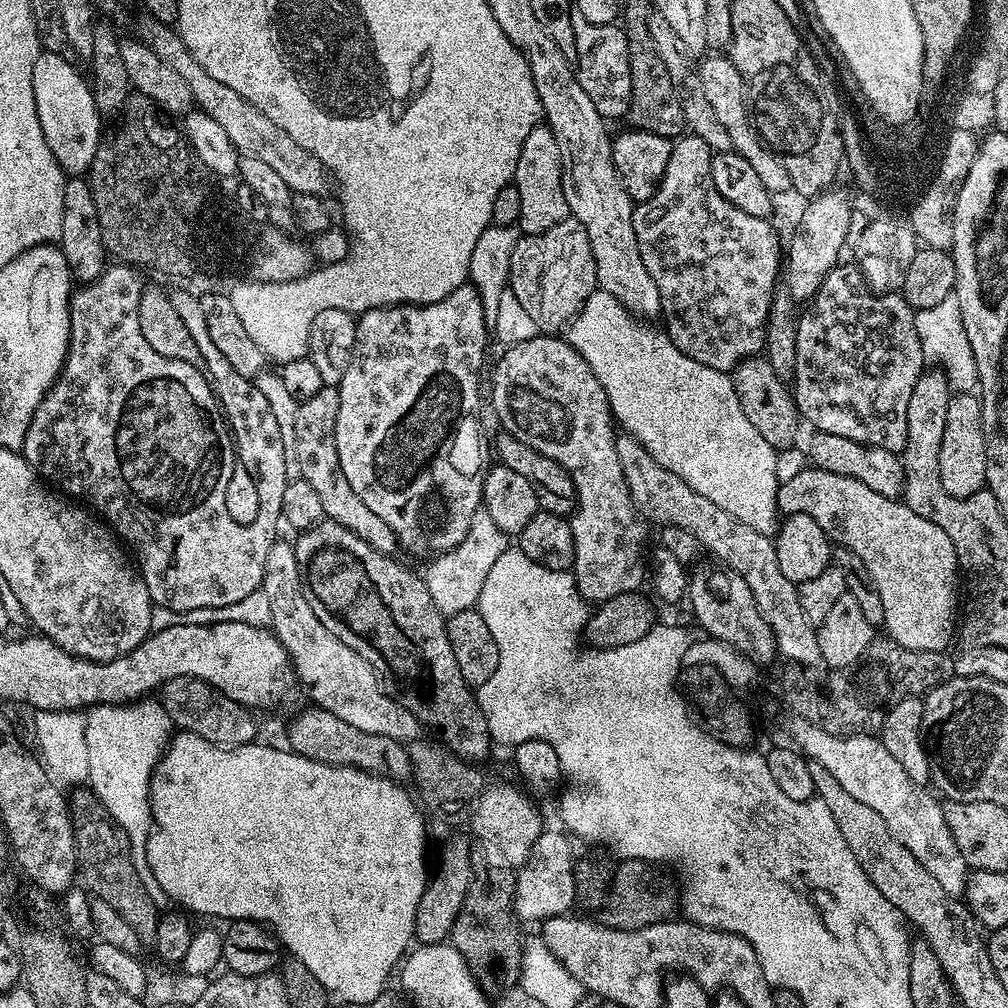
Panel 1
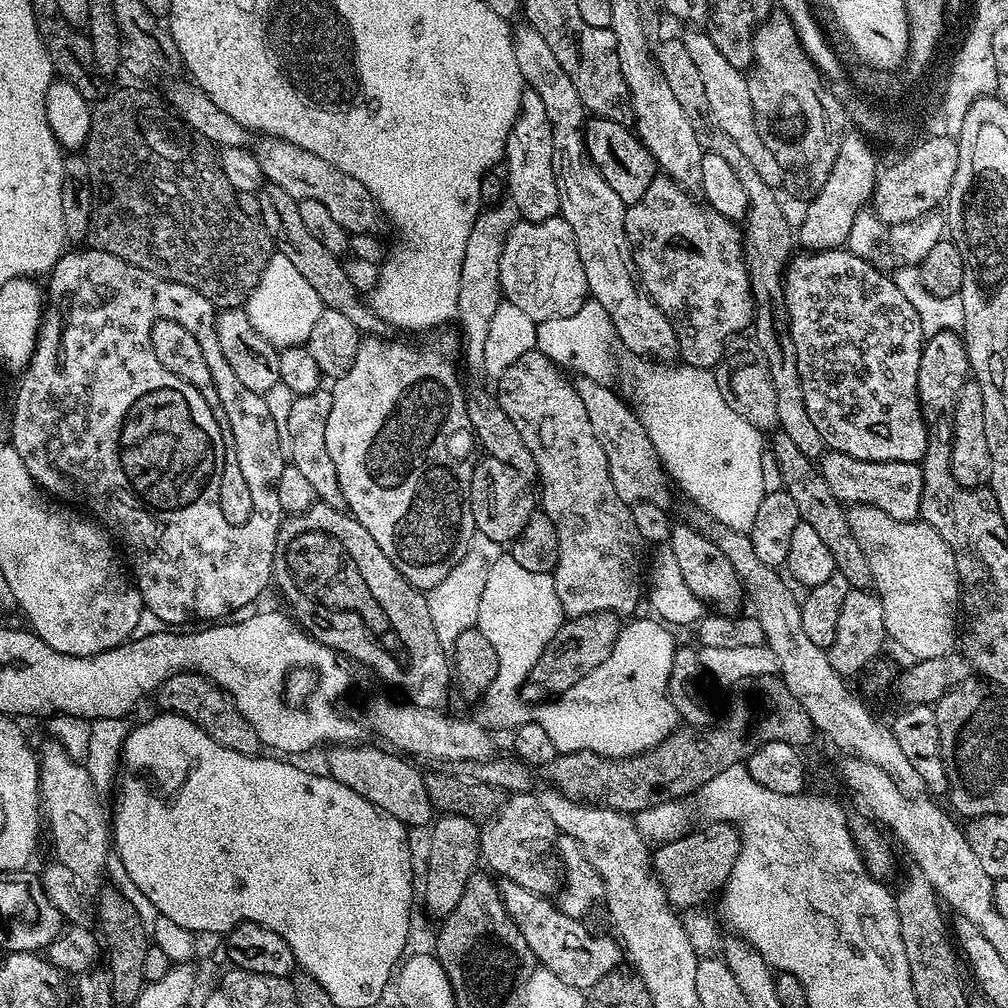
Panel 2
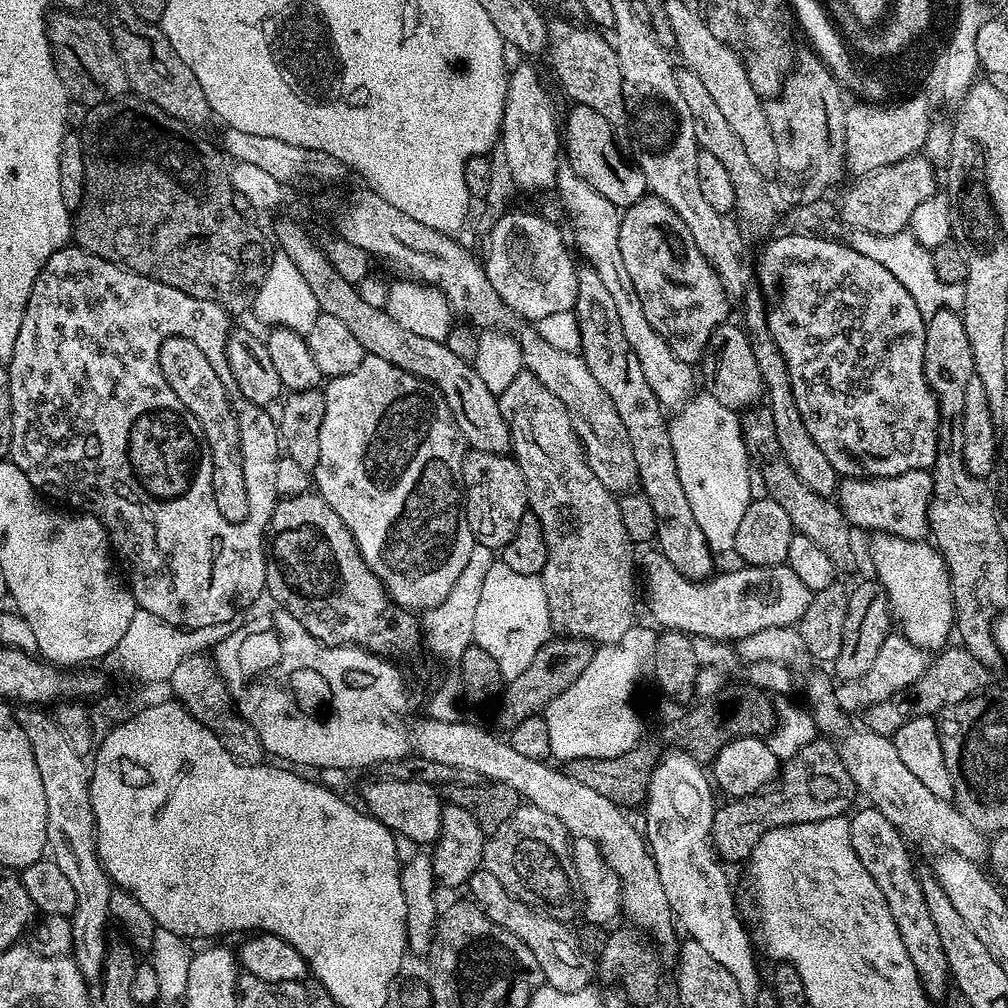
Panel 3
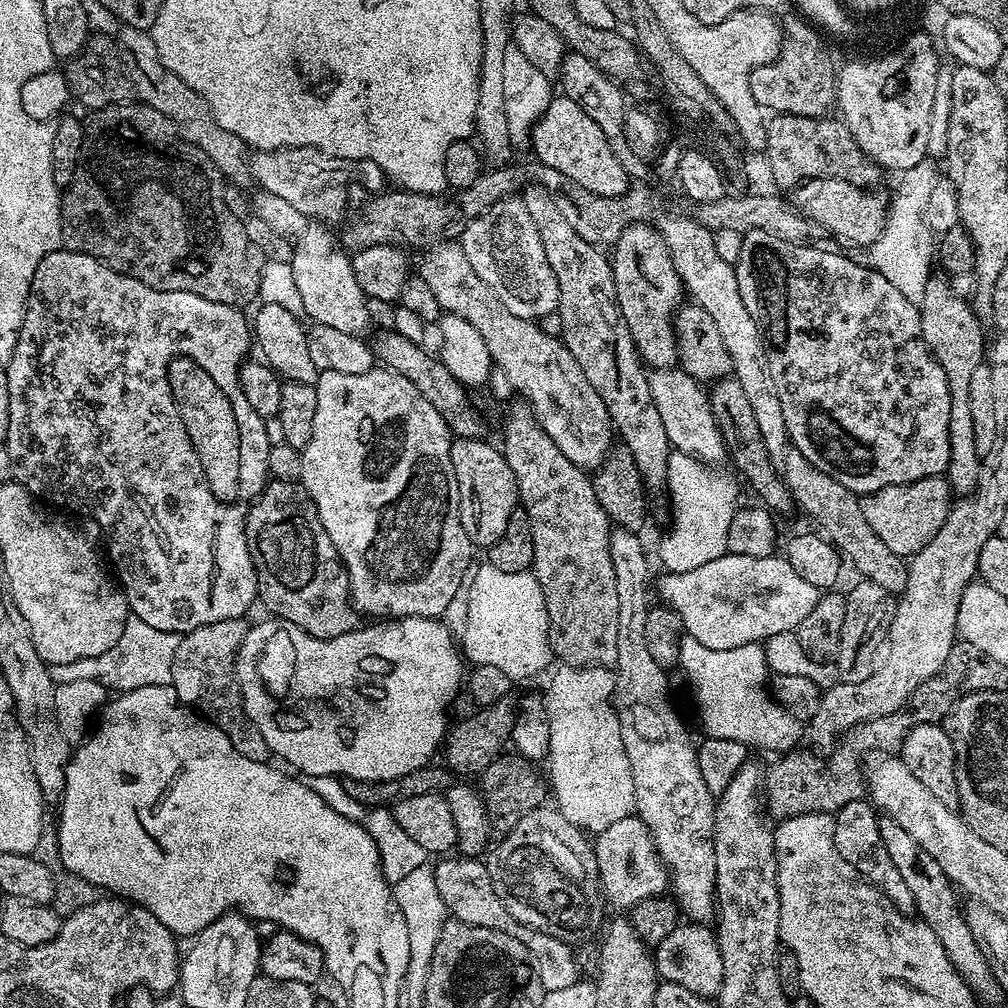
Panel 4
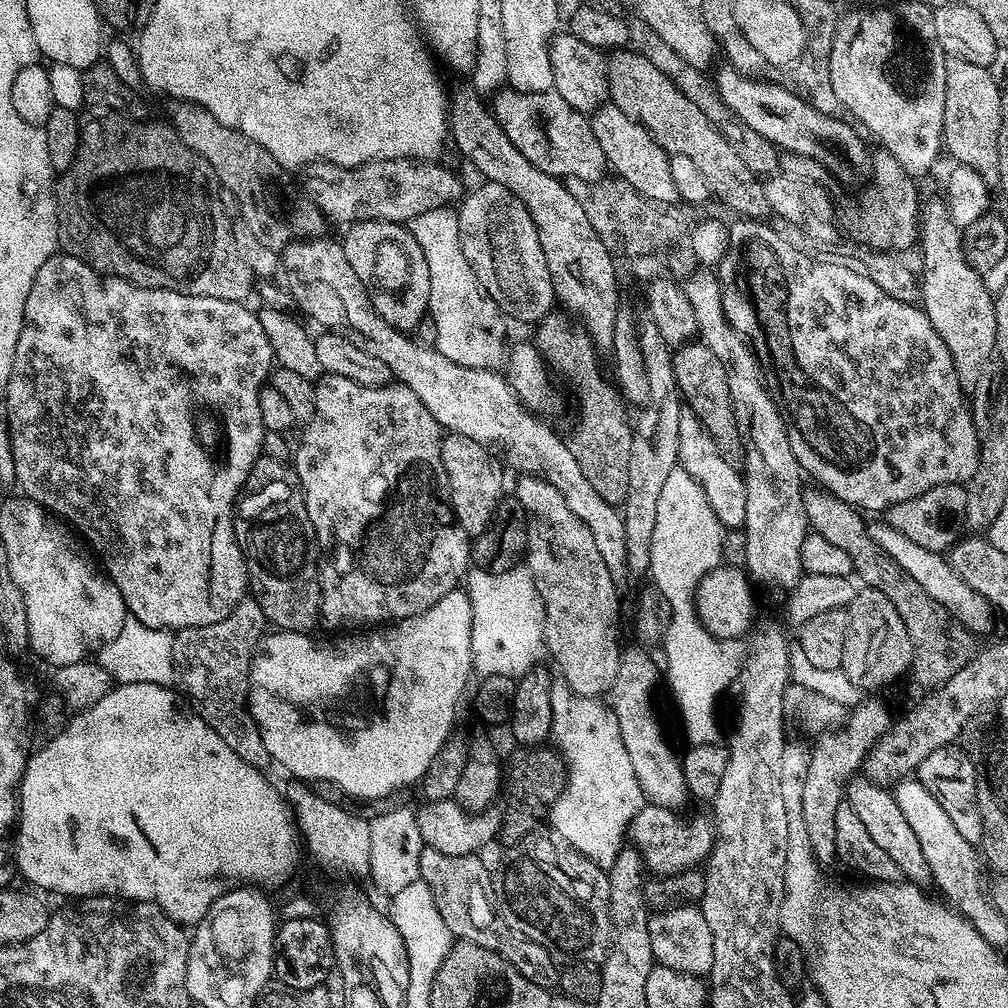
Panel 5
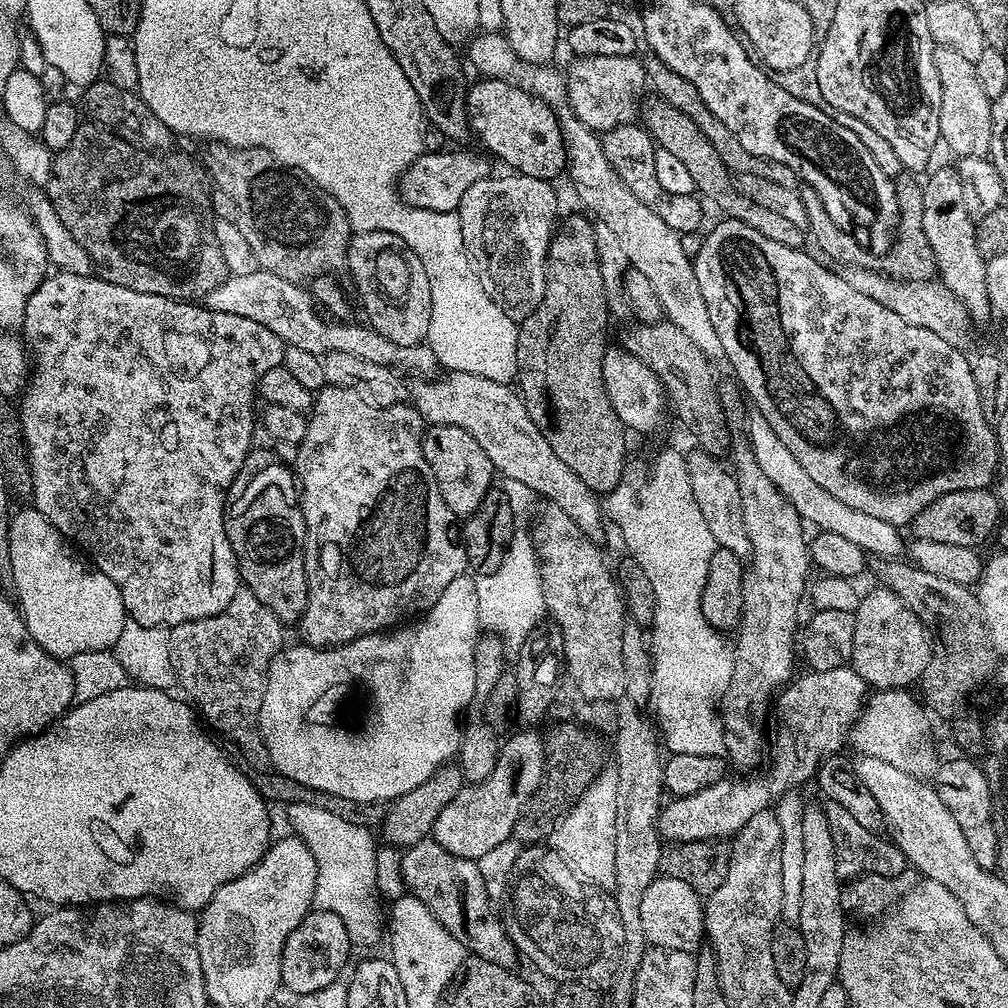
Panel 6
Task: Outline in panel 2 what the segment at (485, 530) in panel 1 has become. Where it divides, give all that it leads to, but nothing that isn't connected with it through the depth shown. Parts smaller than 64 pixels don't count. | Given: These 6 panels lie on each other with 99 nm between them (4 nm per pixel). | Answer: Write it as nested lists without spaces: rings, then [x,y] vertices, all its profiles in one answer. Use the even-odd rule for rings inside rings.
[[[481,532],[471,536],[470,546],[466,554],[451,568],[450,574],[438,584],[429,589],[427,606],[430,610],[431,622],[438,640],[445,648],[453,647],[458,636],[470,627],[475,627],[478,616],[478,607],[482,592],[486,588],[487,575],[493,561],[502,555],[502,546],[491,541]]]

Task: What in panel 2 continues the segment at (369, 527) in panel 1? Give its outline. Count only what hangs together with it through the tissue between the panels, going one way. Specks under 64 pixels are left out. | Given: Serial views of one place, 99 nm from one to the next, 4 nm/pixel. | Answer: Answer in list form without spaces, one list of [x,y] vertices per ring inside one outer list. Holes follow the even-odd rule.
[[[320,387],[310,394],[302,394],[293,399],[290,406],[290,418],[282,421],[282,427],[290,430],[290,464],[297,467],[316,491],[317,501],[329,504],[331,508],[340,508],[344,504],[344,495],[338,486],[338,474],[330,454],[326,450],[326,418],[330,418],[332,393],[327,387]]]

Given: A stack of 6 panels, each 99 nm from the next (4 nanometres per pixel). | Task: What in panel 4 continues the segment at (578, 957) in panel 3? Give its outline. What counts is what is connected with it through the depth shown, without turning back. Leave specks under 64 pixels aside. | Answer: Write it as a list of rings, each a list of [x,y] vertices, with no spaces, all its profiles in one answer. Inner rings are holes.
[[[444,858],[440,865],[435,865],[435,876],[441,898],[451,915],[474,926],[486,926],[511,936],[519,936],[528,948],[534,961],[536,978],[542,982],[545,992],[566,990],[578,982],[578,956],[572,953],[567,939],[553,936],[550,932],[538,932],[535,928],[522,927],[519,920],[512,915],[511,907],[505,897],[498,891],[489,871],[488,865],[480,858]]]

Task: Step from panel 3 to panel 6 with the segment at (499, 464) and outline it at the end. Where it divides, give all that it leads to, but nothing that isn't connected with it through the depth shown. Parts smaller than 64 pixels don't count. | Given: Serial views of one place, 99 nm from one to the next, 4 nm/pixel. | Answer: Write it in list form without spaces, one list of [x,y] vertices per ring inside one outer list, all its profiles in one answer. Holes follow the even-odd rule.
[[[449,424],[429,427],[424,434],[422,450],[426,462],[430,462],[430,470],[434,470],[438,490],[442,490],[442,498],[446,506],[450,506],[453,517],[473,516],[480,509],[486,494],[494,488],[494,469],[490,458],[486,458],[486,450],[482,450],[482,446],[478,446],[478,442],[474,442],[466,430]]]

